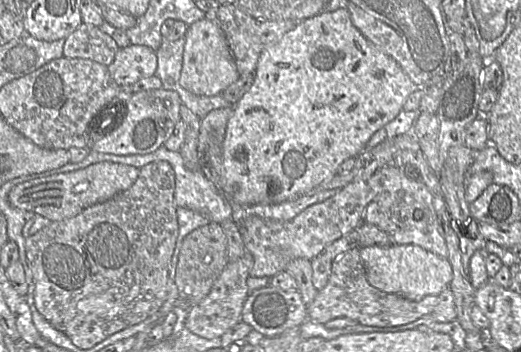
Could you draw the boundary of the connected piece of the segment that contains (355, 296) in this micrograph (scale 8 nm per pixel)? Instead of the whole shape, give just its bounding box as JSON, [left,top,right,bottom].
[306,248,438,327]

